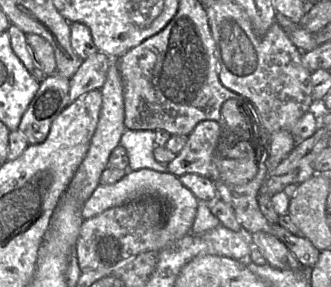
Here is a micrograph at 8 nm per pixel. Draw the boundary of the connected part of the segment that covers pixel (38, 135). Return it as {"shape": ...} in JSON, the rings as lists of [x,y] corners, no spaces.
{"shape":[[[58,74],[42,80],[18,127],[29,144],[39,144],[47,138],[52,123],[71,103],[69,89],[70,79]]]}

